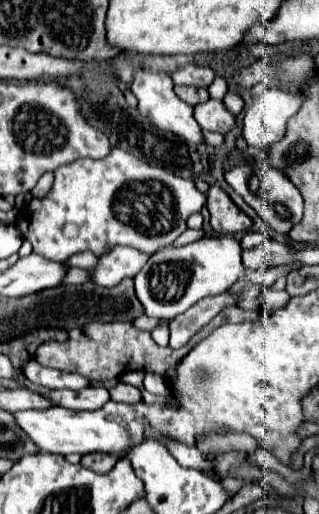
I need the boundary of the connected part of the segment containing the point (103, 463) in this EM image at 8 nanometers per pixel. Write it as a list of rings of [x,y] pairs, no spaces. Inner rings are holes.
[[[91,453],[91,455],[83,455],[81,457],[81,465],[95,471],[95,473],[107,473],[111,471],[111,467],[117,463],[115,455],[99,455],[99,453]]]

